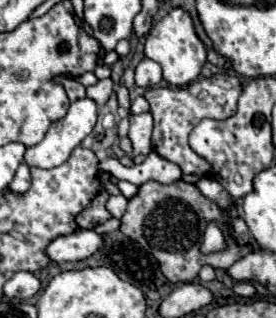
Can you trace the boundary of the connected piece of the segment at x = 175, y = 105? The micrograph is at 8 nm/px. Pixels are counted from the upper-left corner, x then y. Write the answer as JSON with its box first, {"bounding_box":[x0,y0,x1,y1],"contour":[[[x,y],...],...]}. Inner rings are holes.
{"bounding_box":[145,73,241,177],"contour":[[[217,73],[209,79],[193,81],[185,87],[149,87],[145,91],[145,99],[151,105],[151,115],[155,119],[153,125],[153,151],[157,151],[163,159],[175,163],[181,167],[183,173],[197,173],[199,177],[209,173],[209,163],[201,159],[197,153],[187,147],[187,135],[193,131],[193,127],[205,119],[227,119],[237,111],[237,99],[241,95],[241,83],[235,75],[229,73]]]}

